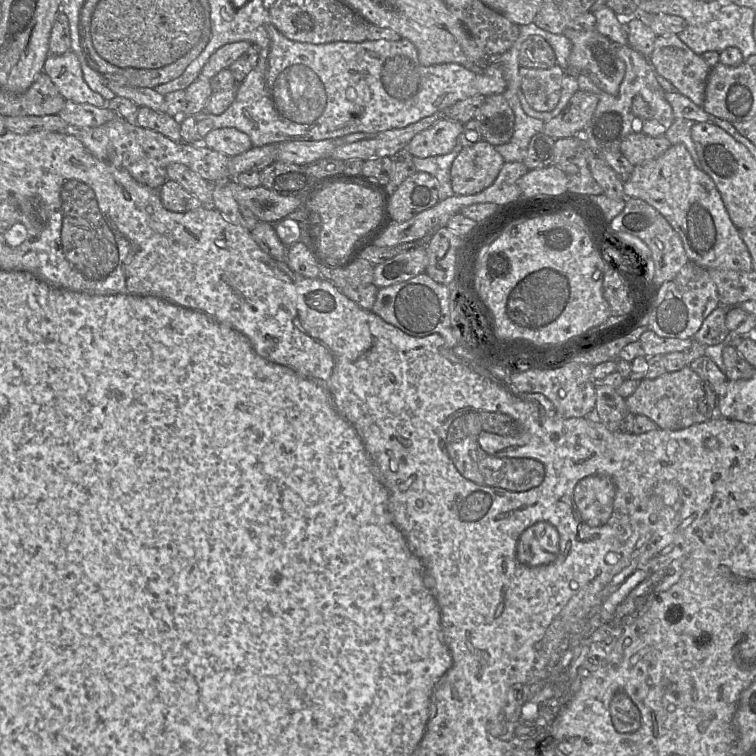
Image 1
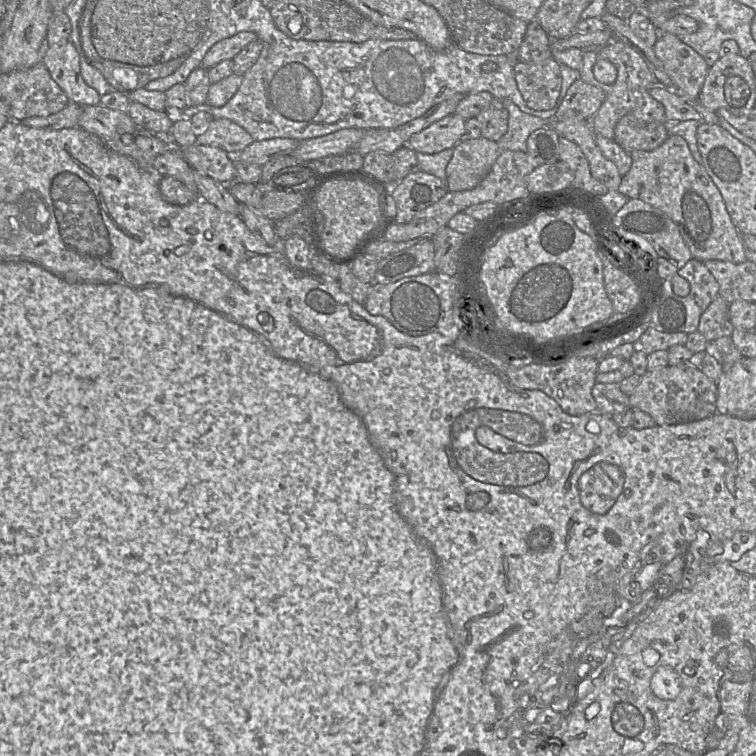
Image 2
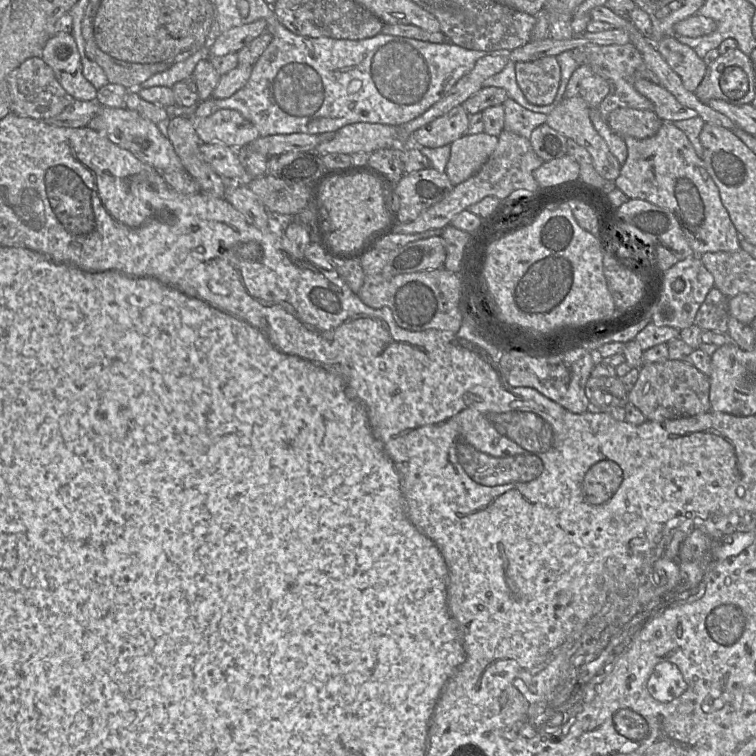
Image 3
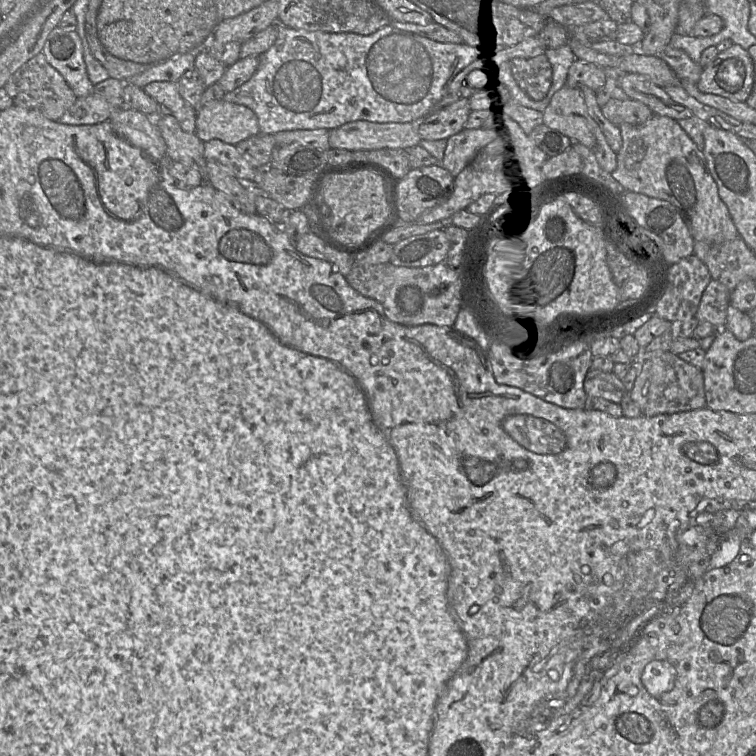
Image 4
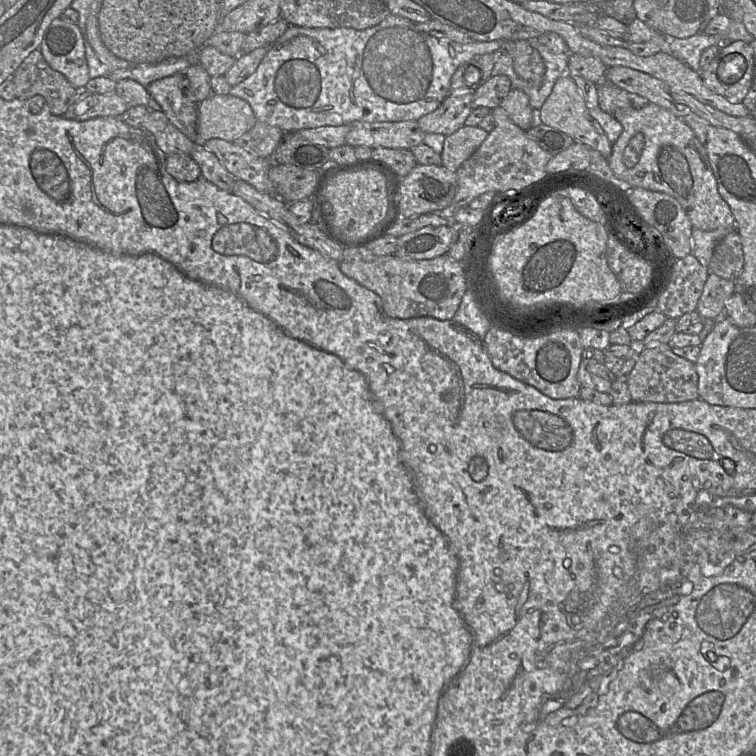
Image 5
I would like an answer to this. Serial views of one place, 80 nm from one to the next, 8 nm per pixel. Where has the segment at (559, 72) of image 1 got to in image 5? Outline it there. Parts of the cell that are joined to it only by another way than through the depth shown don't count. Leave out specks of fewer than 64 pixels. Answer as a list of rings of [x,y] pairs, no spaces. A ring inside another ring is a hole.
[[[503,41],[501,53],[512,57],[514,70],[520,78],[534,84],[543,82],[546,66],[534,41]]]

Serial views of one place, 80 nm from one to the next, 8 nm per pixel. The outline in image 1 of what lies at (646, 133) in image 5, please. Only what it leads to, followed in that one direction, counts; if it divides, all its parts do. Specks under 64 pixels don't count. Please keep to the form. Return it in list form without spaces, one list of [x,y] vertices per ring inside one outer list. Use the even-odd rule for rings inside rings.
[[[672,144],[659,157],[636,166],[623,188],[625,197],[639,198],[659,211],[679,234],[690,261],[704,268],[753,270],[750,252],[743,241],[740,230],[732,222],[714,181],[698,168],[684,144]]]

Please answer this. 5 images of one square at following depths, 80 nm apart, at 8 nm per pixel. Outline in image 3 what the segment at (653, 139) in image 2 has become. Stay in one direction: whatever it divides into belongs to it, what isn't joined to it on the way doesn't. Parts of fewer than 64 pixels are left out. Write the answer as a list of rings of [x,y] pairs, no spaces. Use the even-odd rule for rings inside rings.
[[[617,108],[608,117],[611,130],[621,137],[631,136],[646,139],[654,136],[663,121],[651,110]]]

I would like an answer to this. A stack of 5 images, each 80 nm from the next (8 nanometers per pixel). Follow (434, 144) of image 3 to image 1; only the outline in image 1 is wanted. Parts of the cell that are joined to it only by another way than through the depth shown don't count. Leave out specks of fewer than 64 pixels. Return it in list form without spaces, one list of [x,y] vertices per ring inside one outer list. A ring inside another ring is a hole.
[[[446,117],[416,134],[407,149],[414,157],[426,158],[450,153],[458,143],[464,124]]]

